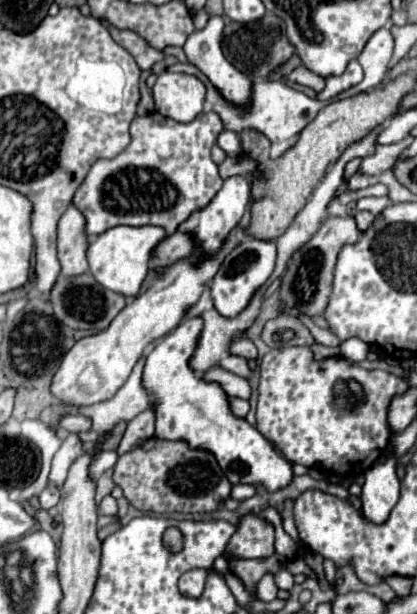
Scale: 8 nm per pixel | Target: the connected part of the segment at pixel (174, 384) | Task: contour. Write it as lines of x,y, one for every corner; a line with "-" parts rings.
189,318
175,332
163,338
147,356
143,384
155,396
155,436
161,440
187,440
191,448
211,450
231,484
263,486
267,492
277,492
293,482
293,464
283,458
261,432
247,424
247,420
233,416
227,394
219,384
207,384
197,378
187,366
203,320

